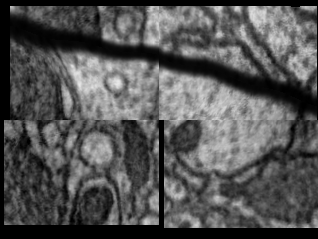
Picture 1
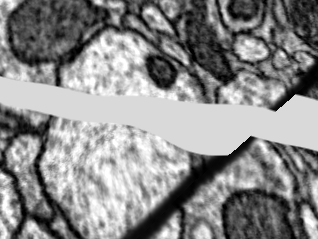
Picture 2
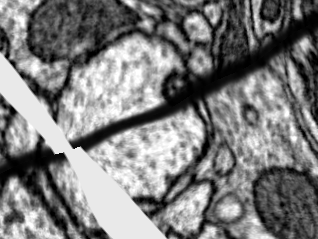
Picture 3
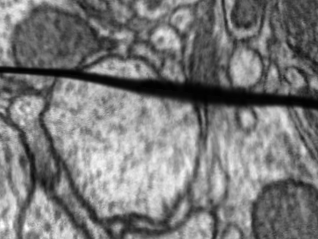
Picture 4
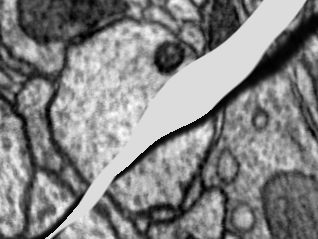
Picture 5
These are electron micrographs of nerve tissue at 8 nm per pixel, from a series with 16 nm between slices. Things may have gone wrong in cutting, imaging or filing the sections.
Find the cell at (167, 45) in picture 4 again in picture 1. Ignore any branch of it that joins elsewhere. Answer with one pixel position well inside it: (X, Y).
(170, 186)

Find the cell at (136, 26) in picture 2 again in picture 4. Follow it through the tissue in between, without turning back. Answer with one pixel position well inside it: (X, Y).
(144, 51)

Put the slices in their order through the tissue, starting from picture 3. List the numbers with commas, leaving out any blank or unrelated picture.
3, 5, 2, 4, 1

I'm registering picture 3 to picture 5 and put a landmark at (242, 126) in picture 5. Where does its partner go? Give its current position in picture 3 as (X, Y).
(232, 118)

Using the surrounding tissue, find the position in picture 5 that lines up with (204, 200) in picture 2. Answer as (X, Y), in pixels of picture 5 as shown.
(246, 183)

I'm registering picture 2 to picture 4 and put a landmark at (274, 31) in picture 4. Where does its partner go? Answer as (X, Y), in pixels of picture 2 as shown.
(280, 23)

